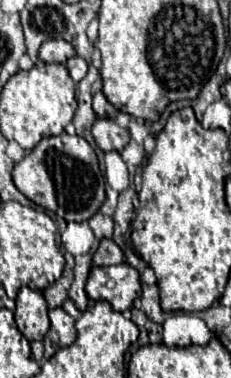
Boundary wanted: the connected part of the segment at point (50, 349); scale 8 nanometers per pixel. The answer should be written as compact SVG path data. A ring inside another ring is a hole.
M62 307L50 311L50 331L44 337L44 357L50 359L62 347L68 347L76 341L74 317L70 317Z

